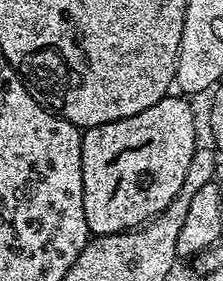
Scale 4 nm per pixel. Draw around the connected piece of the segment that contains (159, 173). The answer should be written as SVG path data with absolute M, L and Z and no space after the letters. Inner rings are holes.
M168 94L141 114L82 133L81 182L88 233L108 236L141 228L177 198L197 147L195 112L187 100Z

